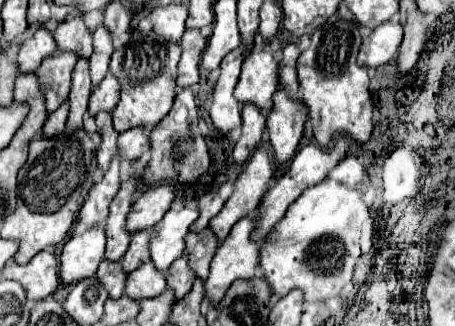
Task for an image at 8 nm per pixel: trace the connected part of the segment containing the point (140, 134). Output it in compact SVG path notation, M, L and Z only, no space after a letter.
M132 128L122 132L118 138L118 154L128 162L138 160L144 152L150 150L148 136L150 136L148 128Z

